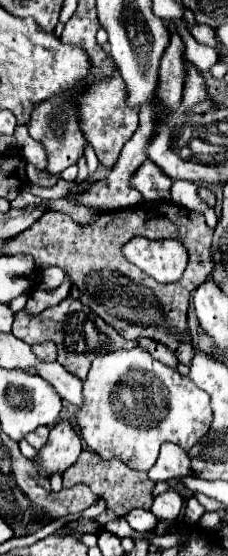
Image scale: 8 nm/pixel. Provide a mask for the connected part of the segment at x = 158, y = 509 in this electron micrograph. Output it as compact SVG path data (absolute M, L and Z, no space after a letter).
M165 492L165 498L159 496L157 500L161 500L159 504L153 504L151 512L159 518L159 520L175 520L181 514L183 508L183 498L177 492Z

